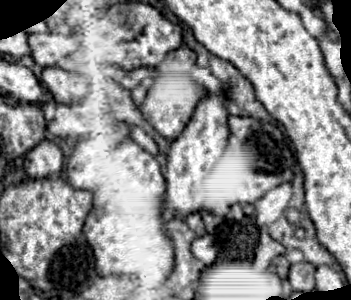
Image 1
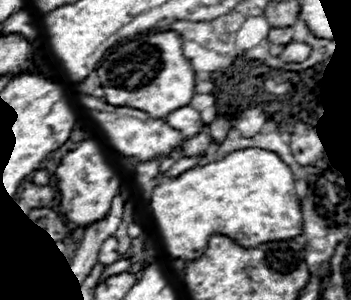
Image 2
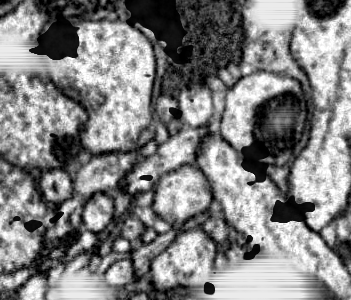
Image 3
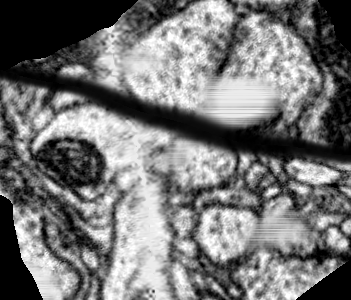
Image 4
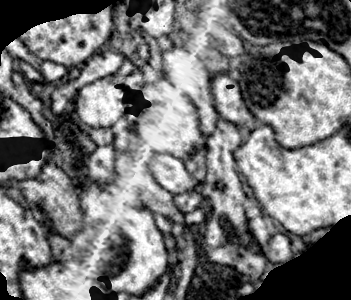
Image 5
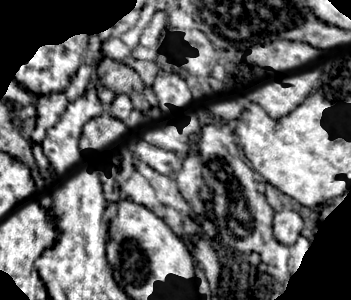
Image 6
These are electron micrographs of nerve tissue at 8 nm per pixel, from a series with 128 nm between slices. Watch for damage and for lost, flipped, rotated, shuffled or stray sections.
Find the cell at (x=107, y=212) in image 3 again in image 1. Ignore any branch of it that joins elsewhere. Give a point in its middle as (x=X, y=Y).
(x=68, y=87)

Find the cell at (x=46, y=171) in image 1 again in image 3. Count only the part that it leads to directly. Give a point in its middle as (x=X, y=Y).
(x=57, y=186)

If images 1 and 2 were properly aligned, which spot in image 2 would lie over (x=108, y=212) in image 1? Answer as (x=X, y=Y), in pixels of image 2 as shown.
(x=228, y=224)

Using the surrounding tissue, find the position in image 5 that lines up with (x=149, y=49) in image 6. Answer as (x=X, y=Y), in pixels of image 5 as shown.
(x=168, y=37)

